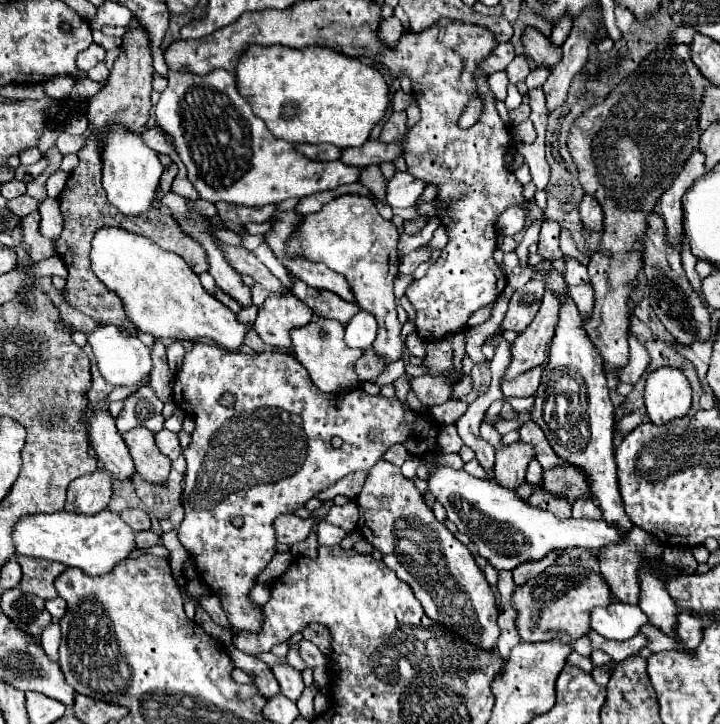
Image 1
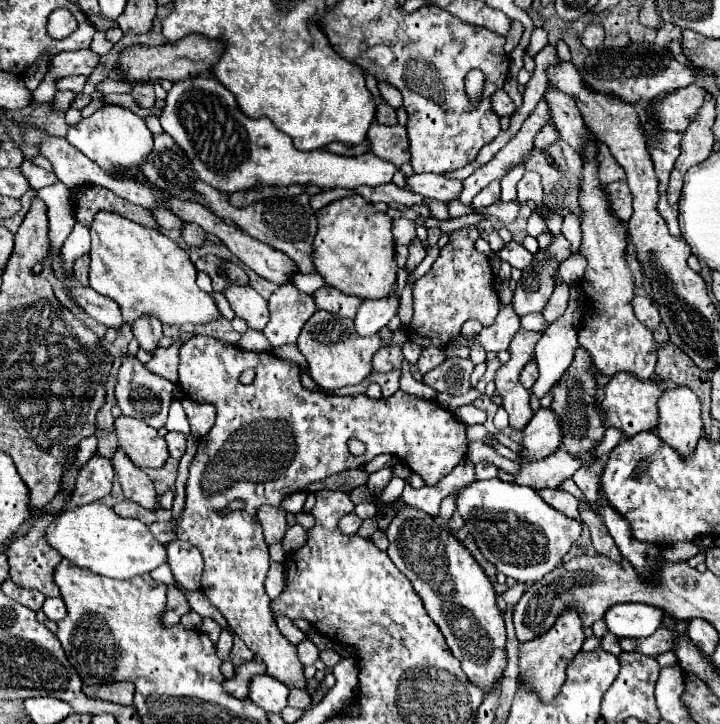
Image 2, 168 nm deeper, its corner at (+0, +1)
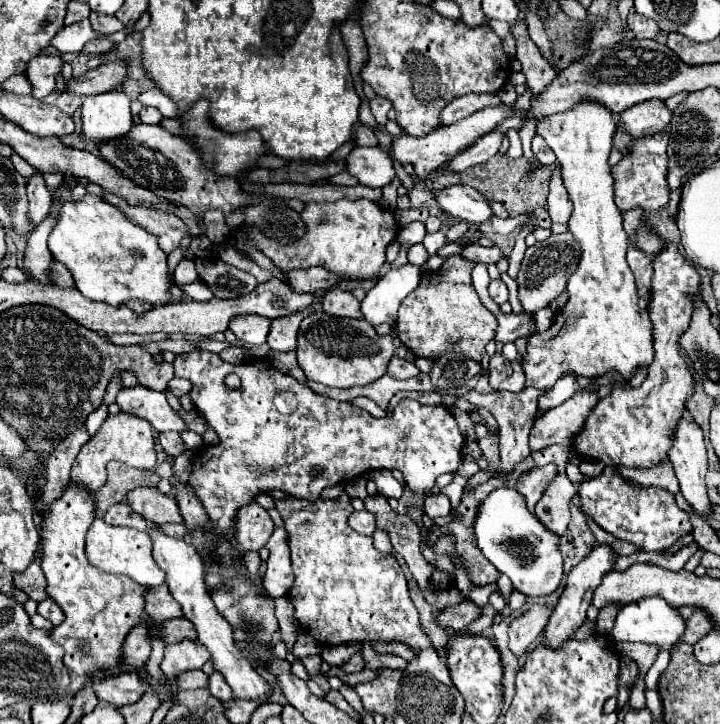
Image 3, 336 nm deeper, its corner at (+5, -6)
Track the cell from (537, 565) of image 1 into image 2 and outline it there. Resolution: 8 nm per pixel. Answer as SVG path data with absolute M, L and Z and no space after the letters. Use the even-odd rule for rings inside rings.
M517 584L513 588L509 588L505 594L503 594L503 600L509 608L513 608L517 604L517 600L523 596L523 584Z

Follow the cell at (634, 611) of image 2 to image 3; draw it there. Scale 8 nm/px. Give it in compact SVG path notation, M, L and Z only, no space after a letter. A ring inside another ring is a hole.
M654 597L654 599L642 599L638 603L628 603L628 607L622 607L618 611L618 615L616 615L612 637L616 641L656 643L656 645L660 645L660 651L662 653L660 653L660 656L658 656L645 676L646 688L657 690L659 676L662 675L669 664L672 645L682 637L685 629L686 621L680 617L680 613L676 609L668 607L668 603L664 603L664 599Z

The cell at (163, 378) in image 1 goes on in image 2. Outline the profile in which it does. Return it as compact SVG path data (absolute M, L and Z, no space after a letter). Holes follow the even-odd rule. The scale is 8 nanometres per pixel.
M141 316L133 322L133 336L139 340L139 346L153 352L157 348L159 338L163 338L161 332L161 320L155 316Z

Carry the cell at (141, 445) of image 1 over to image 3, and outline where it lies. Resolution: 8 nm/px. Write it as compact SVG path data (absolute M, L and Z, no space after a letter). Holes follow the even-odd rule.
M128 413L108 415L102 423L96 437L92 437L78 453L70 481L76 483L76 487L84 487L84 491L96 493L106 482L106 463L110 459L122 459L122 463L132 465L136 469L152 469L156 465L156 451L154 451L154 431L146 419L138 419Z

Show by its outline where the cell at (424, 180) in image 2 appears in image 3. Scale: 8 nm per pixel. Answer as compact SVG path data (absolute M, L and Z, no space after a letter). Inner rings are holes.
M450 185L438 191L432 191L438 207L458 219L468 223L484 223L492 217L488 201L468 185Z

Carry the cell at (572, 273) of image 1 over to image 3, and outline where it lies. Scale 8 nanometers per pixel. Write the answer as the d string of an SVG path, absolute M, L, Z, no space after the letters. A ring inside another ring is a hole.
M560 169L554 171L554 177L550 181L550 195L548 195L548 203L546 209L552 217L552 223L568 223L570 213L572 213L572 203L568 199L568 193L562 185L562 177L560 177Z

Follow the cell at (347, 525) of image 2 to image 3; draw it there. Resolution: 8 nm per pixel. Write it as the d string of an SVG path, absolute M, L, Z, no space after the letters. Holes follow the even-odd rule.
M354 511L348 519L348 525L360 535L372 535L374 533L374 515L368 511Z

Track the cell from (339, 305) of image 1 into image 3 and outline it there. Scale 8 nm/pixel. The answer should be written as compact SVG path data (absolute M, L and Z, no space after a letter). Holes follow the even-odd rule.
M332 289L324 295L322 299L322 309L328 315L336 315L336 317L360 317L360 301L352 297L350 291L340 291L340 289Z

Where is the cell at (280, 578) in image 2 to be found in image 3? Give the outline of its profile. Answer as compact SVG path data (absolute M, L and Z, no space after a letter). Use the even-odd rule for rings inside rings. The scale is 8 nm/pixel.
M276 527L268 545L270 557L268 557L268 569L264 575L264 589L266 593L276 599L284 597L288 589L292 587L294 573L290 567L290 551L288 551L288 535L284 527Z

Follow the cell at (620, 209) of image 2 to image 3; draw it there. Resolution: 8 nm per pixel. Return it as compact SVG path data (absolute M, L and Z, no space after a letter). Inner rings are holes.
M666 131L656 133L652 137L636 139L632 145L632 153L612 167L612 177L614 177L614 187L616 187L616 205L622 213L634 207L642 207L648 215L652 215L668 205L668 185L666 185L668 139L670 135Z

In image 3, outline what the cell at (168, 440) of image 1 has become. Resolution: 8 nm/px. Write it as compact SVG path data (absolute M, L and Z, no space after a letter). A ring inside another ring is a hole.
M162 433L162 435L158 435L158 439L160 439L160 445L162 445L162 449L172 457L172 459L176 459L182 451L184 451L184 443L182 443L182 439L180 439L180 435L178 433Z

